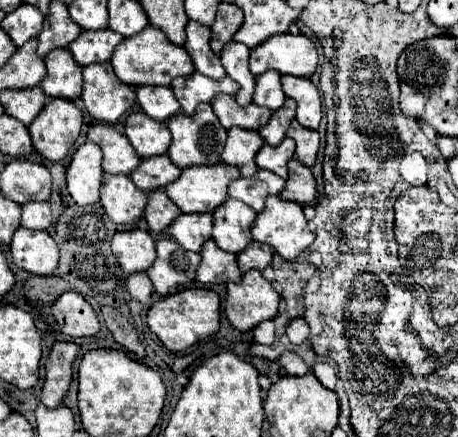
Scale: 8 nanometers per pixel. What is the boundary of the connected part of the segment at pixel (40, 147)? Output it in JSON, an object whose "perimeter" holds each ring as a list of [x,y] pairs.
{"perimeter":[[[51,99],[29,125],[33,147],[49,161],[61,161],[75,145],[83,125],[79,107],[69,99]]]}

